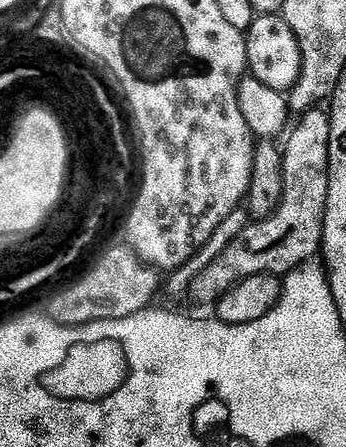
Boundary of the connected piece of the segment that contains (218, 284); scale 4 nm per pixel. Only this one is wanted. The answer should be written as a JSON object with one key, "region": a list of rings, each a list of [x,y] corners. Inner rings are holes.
{"region":[[[315,108],[305,111],[299,118],[302,119],[293,123],[294,131],[292,126],[290,139],[282,150],[284,192],[276,212],[267,218],[251,221],[247,229],[192,280],[189,297],[194,297],[198,302],[217,303],[240,280],[257,274],[285,276],[311,261],[321,251],[322,225],[330,183],[330,116],[325,109]]]}

